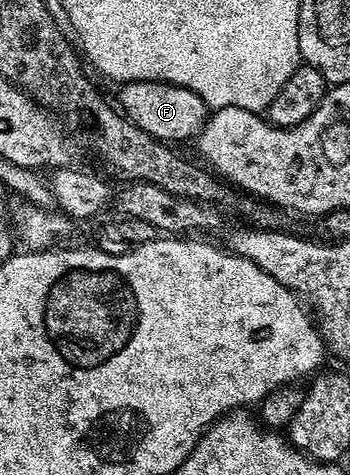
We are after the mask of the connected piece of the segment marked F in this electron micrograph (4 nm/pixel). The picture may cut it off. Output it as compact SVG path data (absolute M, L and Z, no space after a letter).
M128 82L121 90L121 113L154 138L175 138L178 142L185 138L193 139L200 133L208 117L208 107L199 94L183 86L174 86L171 82Z

